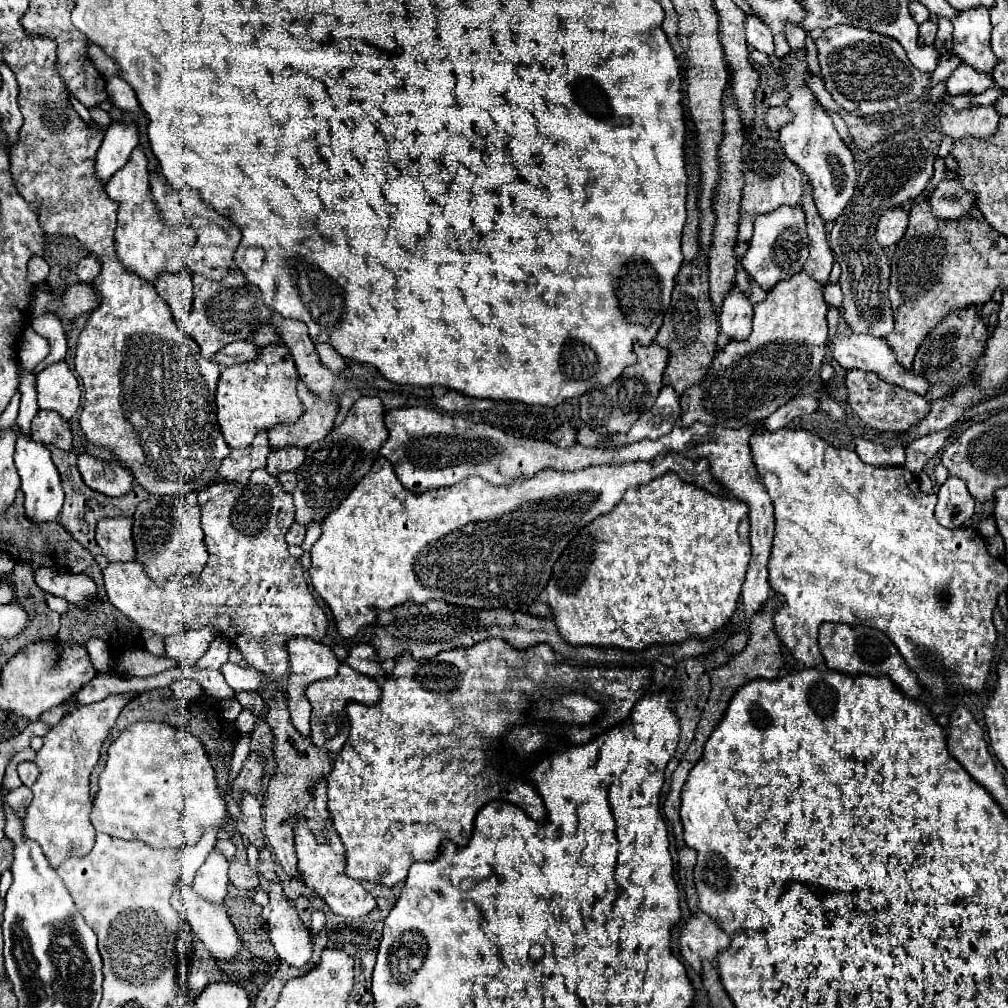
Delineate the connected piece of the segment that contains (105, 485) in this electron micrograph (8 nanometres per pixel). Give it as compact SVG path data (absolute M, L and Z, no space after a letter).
M90 454L78 456L78 470L84 482L106 496L124 496L132 492L132 474L130 470L118 460L100 460Z

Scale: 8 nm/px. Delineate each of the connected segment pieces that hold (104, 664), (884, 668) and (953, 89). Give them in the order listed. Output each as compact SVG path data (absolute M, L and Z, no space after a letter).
M91 638L85 647L94 668L100 673L107 672L111 663L111 657L106 643L102 639Z
M826 622L820 626L820 650L824 654L826 666L830 670L860 676L860 674L872 674L872 676L888 676L908 698L918 698L922 694L922 686L914 672L906 666L904 658L900 656L898 648L892 644L892 640L886 640L886 634L868 628L868 626L850 626L850 624L832 624Z
M960 64L946 80L946 92L950 96L958 94L980 94L984 88L990 88L994 80L990 76L984 76L982 72L976 72L974 68L968 68L966 64Z

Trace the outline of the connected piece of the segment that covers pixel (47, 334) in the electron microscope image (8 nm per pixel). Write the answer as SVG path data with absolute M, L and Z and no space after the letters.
M44 314L32 321L36 332L50 343L49 355L39 364L35 371L42 371L52 363L65 359L67 341L61 321L54 314Z

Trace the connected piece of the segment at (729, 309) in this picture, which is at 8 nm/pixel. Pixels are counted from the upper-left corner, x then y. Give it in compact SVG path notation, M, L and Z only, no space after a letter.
M736 288L736 292L724 300L724 308L718 316L720 330L728 336L728 340L746 340L752 332L752 316L752 304L748 304Z

